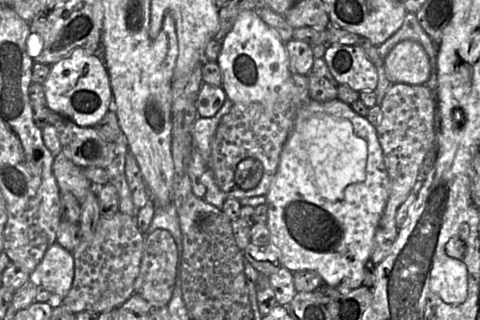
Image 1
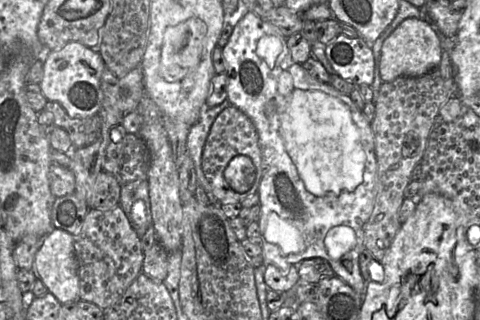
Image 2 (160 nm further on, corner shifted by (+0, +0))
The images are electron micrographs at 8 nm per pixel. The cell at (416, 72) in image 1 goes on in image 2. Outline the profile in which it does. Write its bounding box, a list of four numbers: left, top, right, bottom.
[380,18,442,82]

